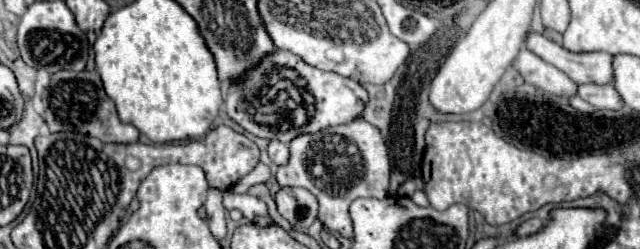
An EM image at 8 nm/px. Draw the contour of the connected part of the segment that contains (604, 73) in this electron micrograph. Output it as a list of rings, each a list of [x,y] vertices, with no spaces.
[[[530,31],[526,47],[540,59],[564,71],[574,83],[610,83],[612,55],[610,53],[572,53],[542,33]]]

